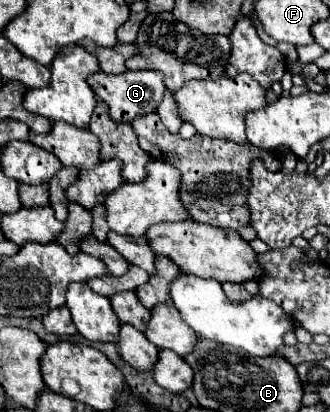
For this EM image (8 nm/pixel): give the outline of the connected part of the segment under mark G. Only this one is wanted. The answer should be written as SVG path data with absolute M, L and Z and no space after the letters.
M128 70L124 74L92 74L88 78L88 84L92 86L94 94L98 94L110 108L110 116L116 122L132 122L136 120L136 116L144 116L148 112L156 112L158 104L162 102L162 96L166 92L164 88L164 76L160 76L160 72L156 70Z

